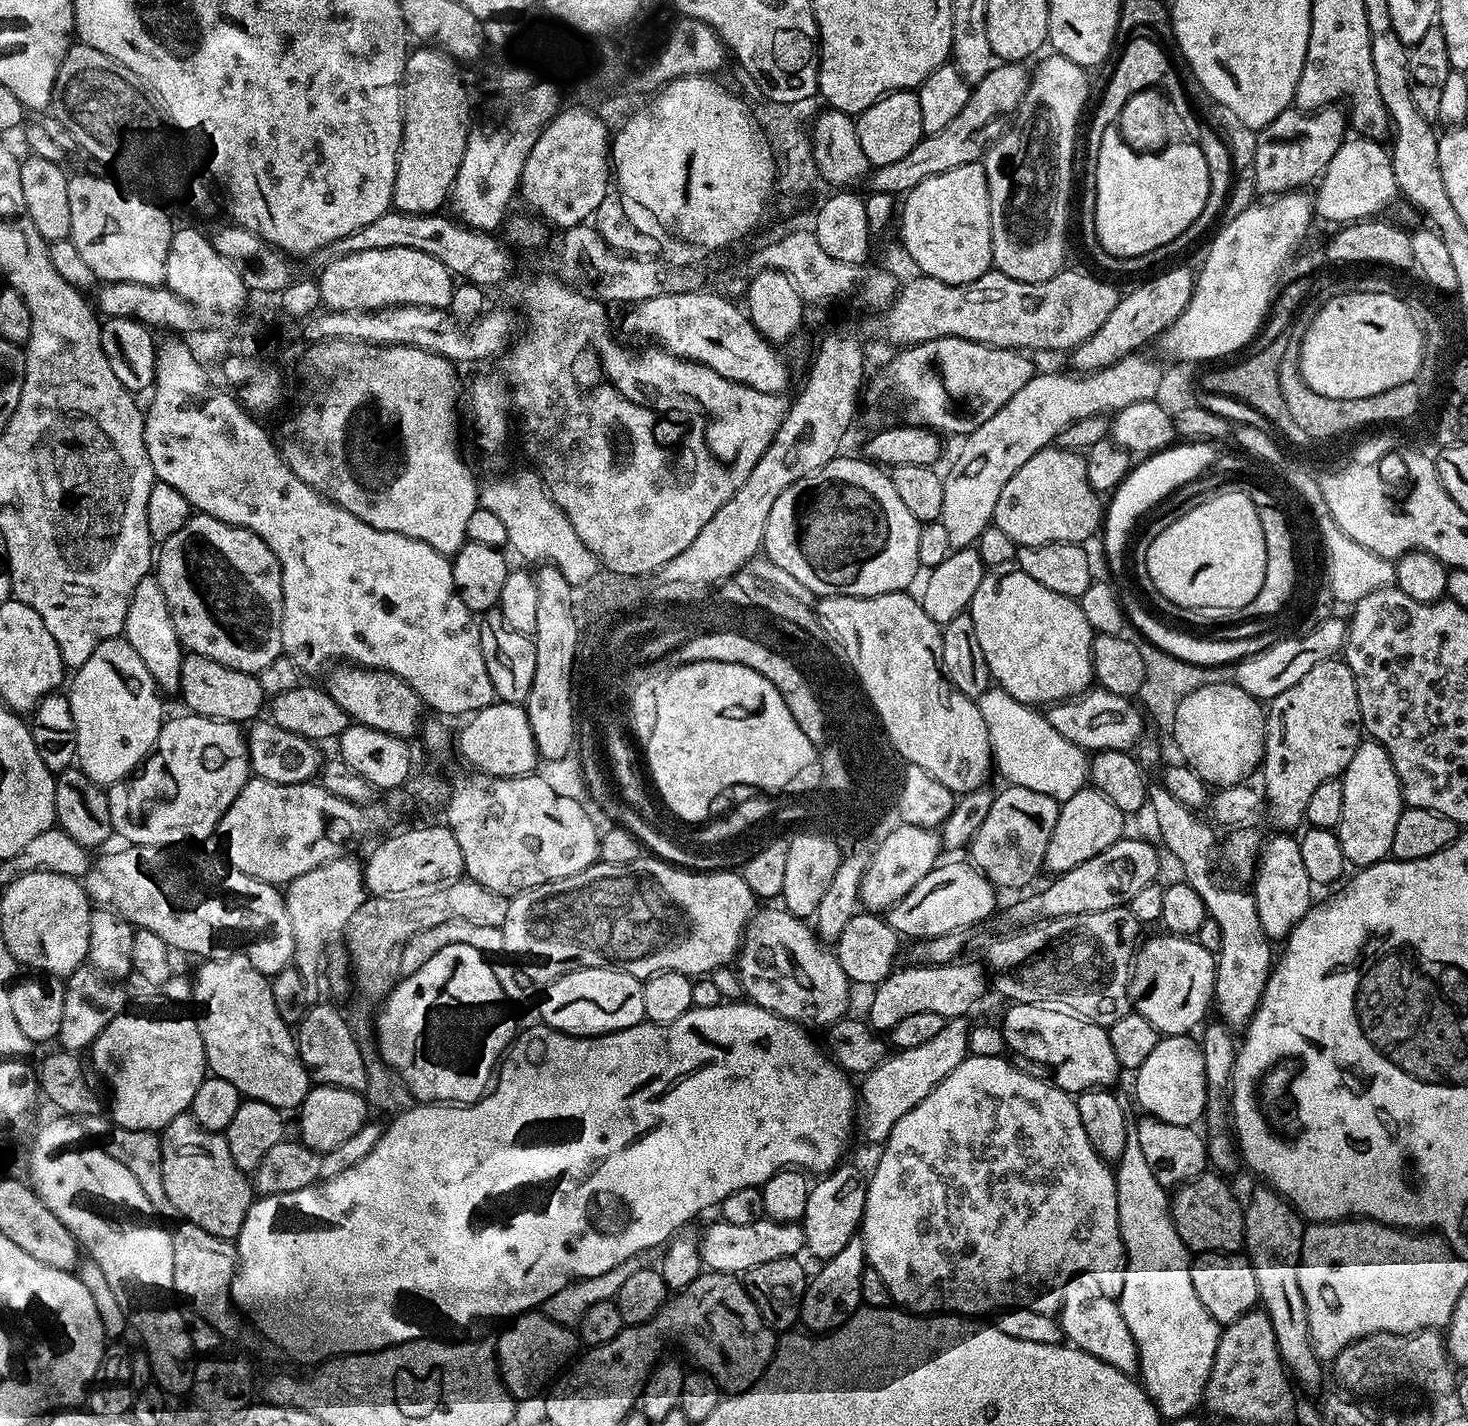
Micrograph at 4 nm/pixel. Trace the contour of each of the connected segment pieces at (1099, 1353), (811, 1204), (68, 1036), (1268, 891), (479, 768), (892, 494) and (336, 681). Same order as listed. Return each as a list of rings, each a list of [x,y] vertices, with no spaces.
[[[1079,1272],[1066,1282],[1064,1291],[1060,1293],[1060,1311],[1058,1319],[1064,1331],[1064,1340],[1071,1347],[1081,1348],[1086,1354],[1114,1366],[1114,1370],[1125,1372],[1130,1377],[1135,1377],[1140,1371],[1140,1359],[1136,1353],[1134,1338],[1130,1338],[1130,1330],[1126,1327],[1126,1318],[1122,1318],[1122,1310],[1115,1299],[1112,1300],[1100,1289],[1101,1277],[1095,1276],[1093,1272]]]
[[[841,1163],[831,1172],[821,1175],[817,1179],[820,1181],[817,1184],[815,1181],[808,1189],[802,1221],[806,1252],[807,1255],[817,1256],[820,1262],[834,1258],[838,1250],[844,1249],[846,1242],[850,1242],[850,1238],[861,1231],[864,1222],[868,1176],[848,1163]]]
[[[91,966],[75,968],[63,981],[64,997],[62,998],[62,1026],[58,1044],[65,1052],[83,1053],[112,1019],[129,1007],[128,996],[124,993],[124,984],[108,979]]]
[[[1292,834],[1276,835],[1280,836],[1263,841],[1254,877],[1254,895],[1258,906],[1258,922],[1262,930],[1269,941],[1283,942],[1294,930],[1294,926],[1298,926],[1298,922],[1302,922],[1305,914],[1313,908],[1314,885],[1302,862],[1299,839]]]
[[[493,702],[467,717],[464,729],[458,732],[458,748],[460,744],[460,756],[469,764],[469,769],[476,772],[485,772],[487,776],[526,776],[537,771],[536,760],[538,753],[533,734],[530,730],[527,707],[518,704],[506,704]]]
[[[845,454],[826,462],[822,470],[798,478],[770,506],[762,545],[763,555],[774,565],[796,578],[803,585],[815,589],[815,595],[825,596],[877,596],[887,592],[911,589],[912,579],[921,571],[918,562],[918,534],[920,521],[906,510],[902,498],[894,491],[891,475],[883,467],[867,459],[851,460]]]
[[[347,662],[333,667],[332,670],[326,690],[330,698],[334,698],[334,702],[338,702],[342,710],[346,710],[349,721],[382,730],[382,734],[394,734],[403,740],[408,740],[415,732],[417,735],[421,731],[420,695],[406,682],[402,682],[402,678],[377,668],[362,668]]]

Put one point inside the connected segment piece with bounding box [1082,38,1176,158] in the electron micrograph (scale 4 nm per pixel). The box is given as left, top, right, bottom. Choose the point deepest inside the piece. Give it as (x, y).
(1142, 64)

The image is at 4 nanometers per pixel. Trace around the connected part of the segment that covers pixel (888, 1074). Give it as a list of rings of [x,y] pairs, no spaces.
[[[952,1018],[945,1023],[944,1028],[935,1038],[922,1042],[922,1046],[902,1048],[885,1056],[882,1063],[870,1070],[858,1084],[858,1104],[862,1111],[858,1116],[858,1124],[864,1127],[864,1136],[875,1146],[883,1145],[890,1130],[894,1130],[894,1122],[902,1118],[918,1102],[922,1102],[932,1093],[932,1090],[969,1056],[968,1033],[969,1021],[964,1018]]]

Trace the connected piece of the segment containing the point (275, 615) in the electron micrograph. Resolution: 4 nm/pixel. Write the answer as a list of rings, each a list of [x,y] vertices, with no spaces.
[[[189,515],[186,526],[159,545],[154,575],[162,586],[162,594],[166,594],[166,606],[180,643],[188,652],[197,652],[234,670],[253,674],[259,674],[283,653],[282,570],[274,550],[258,534],[213,516]]]

